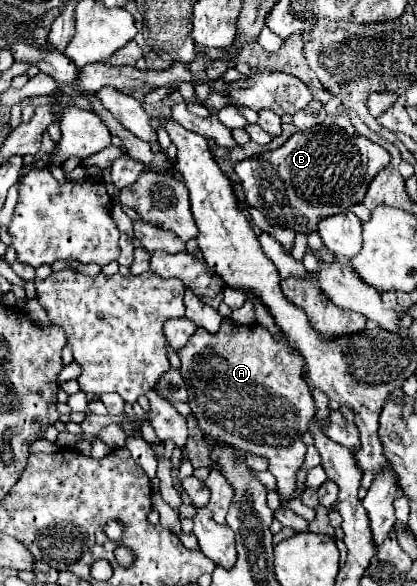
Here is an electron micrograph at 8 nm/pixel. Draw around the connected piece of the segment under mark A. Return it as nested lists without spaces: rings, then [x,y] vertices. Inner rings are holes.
[[[225,318],[217,334],[209,334],[203,328],[197,328],[187,346],[179,352],[179,358],[181,376],[187,382],[187,390],[191,390],[189,406],[201,434],[217,446],[237,446],[237,450],[267,458],[269,472],[277,480],[279,496],[289,500],[295,490],[295,472],[303,464],[307,452],[301,436],[305,434],[309,420],[315,414],[313,396],[303,378],[305,360],[301,354],[293,352],[285,340],[277,342],[271,332],[259,324],[241,326]]]

